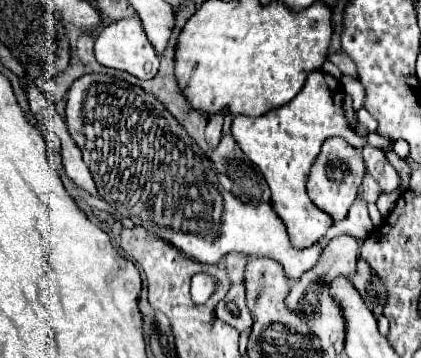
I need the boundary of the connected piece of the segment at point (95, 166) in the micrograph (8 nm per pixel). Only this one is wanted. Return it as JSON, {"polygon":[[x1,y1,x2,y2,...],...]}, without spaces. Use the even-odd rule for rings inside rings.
{"polygon":[[97,73,79,77,67,93,65,123,83,153,83,161,93,175,99,197,123,217,129,217,135,225,157,233,157,237,173,245,179,245,185,255,191,255,201,263,215,265,227,253,237,251,243,255,269,257,283,267,287,279,297,279,315,267,323,249,331,241,325,235,317,245,299,251,291,245,283,221,269,203,261,203,257,207,241,205,231,193,227,201,227,191,217,185,217,171,199,145,185,133,185,129,181,129,181,125,177,125,175,117,155,97,147,95,143,89,127,83,125,79]]}

